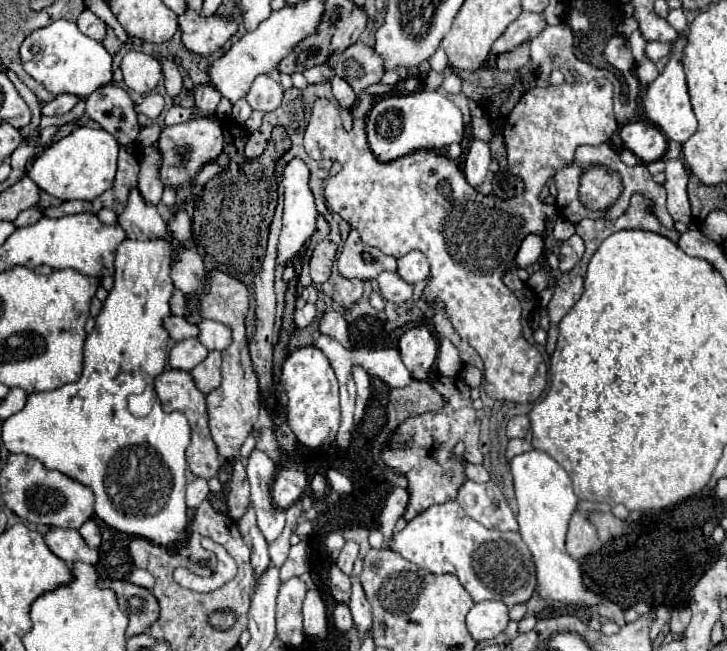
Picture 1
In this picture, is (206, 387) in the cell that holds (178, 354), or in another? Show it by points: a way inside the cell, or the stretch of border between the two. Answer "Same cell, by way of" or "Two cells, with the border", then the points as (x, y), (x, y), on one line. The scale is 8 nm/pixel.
Two cells, with the border (190, 372), (196, 365), (199, 365), (206, 359), (209, 350)

